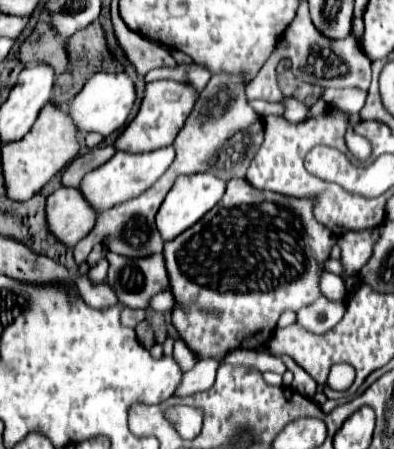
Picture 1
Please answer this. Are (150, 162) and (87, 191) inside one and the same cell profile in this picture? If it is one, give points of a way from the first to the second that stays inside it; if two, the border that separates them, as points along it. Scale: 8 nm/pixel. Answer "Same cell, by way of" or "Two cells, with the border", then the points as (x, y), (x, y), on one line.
Same cell, by way of (115, 176)

